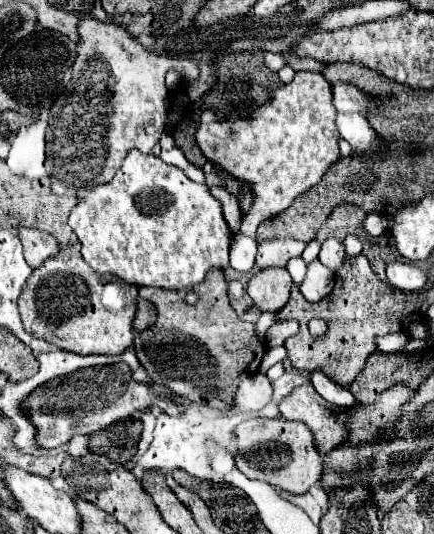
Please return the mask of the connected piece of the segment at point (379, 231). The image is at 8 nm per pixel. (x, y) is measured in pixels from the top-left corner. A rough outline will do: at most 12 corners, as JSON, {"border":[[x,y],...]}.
{"border":[[368,214],[362,228],[368,238],[386,232],[386,218]]}

